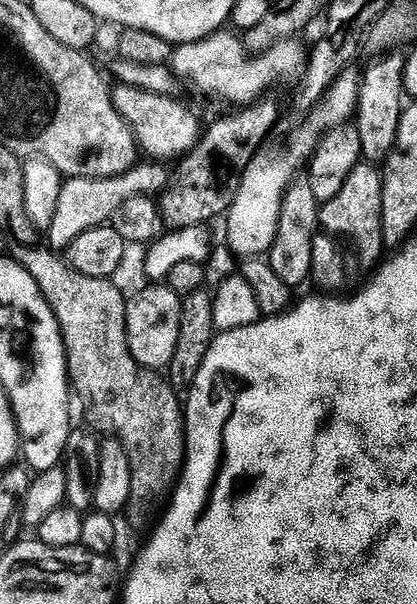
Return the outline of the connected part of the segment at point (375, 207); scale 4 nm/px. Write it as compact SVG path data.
M342 195L320 206L321 226L313 244L312 280L329 293L345 293L357 289L369 277L377 265L381 249L386 248L383 239L383 199L373 197L349 197Z

